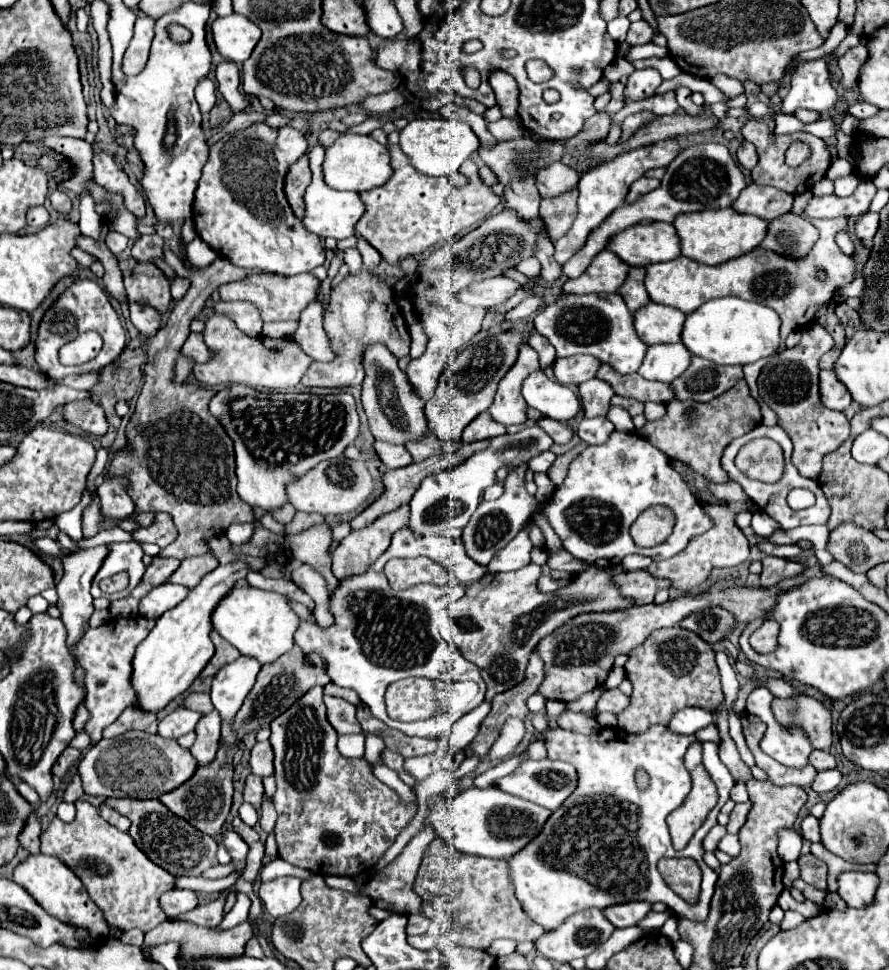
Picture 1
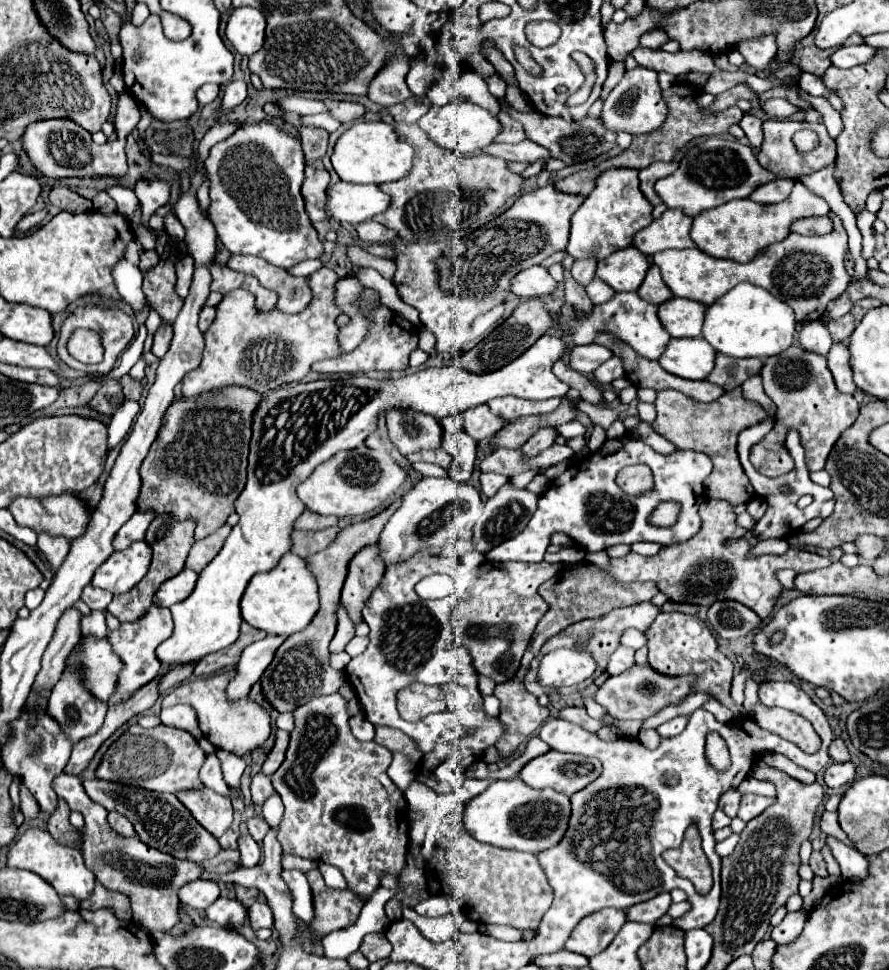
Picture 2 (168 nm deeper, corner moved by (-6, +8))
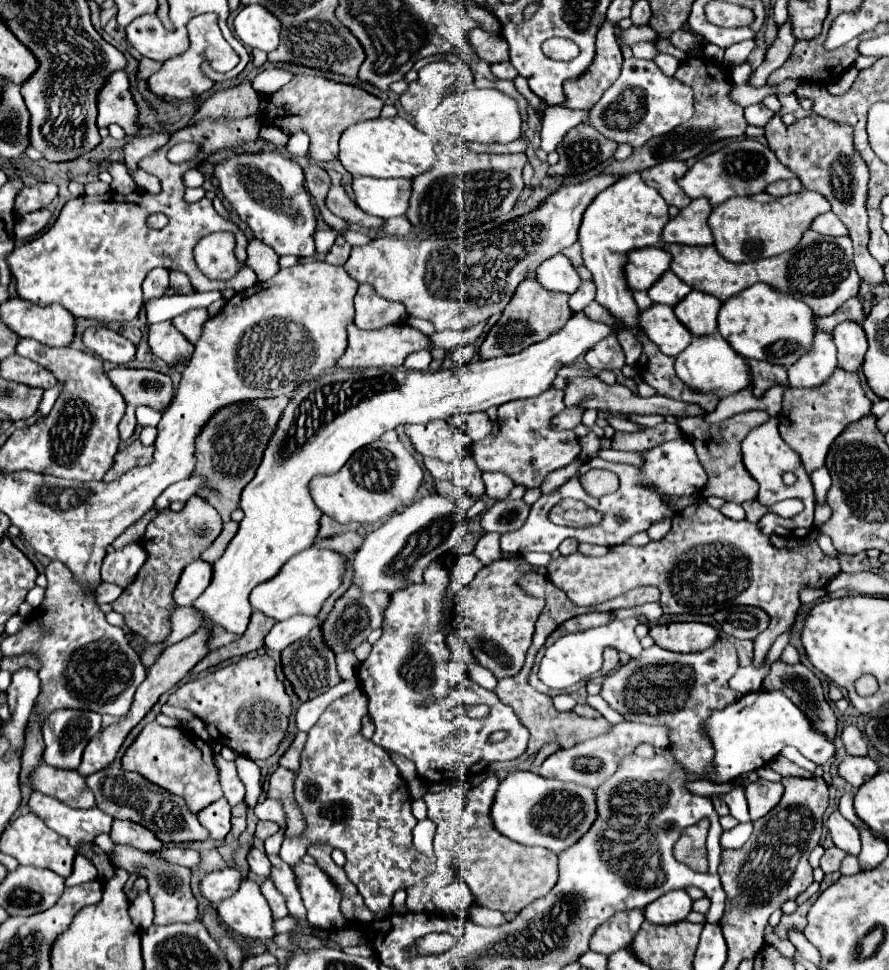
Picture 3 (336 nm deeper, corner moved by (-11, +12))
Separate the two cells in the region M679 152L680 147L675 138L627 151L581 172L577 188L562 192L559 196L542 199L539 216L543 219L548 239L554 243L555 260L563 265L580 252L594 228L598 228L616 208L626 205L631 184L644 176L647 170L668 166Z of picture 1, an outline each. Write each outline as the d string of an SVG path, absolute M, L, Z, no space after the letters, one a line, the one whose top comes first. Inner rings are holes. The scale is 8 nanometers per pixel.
M675 138L662 140L650 144L650 146L642 146L617 155L616 158L605 163L594 164L589 169L581 172L577 185L579 192L578 214L575 221L573 221L573 225L571 225L571 229L554 243L555 260L563 265L577 252L580 252L581 248L585 247L588 236L594 228L598 228L616 208L622 208L623 205L626 205L626 197L631 184L644 176L647 170L668 166L679 155L679 152L680 147Z
M577 188L562 192L559 196L544 198L540 202L540 218L543 219L545 231L550 242L555 243L564 236L578 214Z

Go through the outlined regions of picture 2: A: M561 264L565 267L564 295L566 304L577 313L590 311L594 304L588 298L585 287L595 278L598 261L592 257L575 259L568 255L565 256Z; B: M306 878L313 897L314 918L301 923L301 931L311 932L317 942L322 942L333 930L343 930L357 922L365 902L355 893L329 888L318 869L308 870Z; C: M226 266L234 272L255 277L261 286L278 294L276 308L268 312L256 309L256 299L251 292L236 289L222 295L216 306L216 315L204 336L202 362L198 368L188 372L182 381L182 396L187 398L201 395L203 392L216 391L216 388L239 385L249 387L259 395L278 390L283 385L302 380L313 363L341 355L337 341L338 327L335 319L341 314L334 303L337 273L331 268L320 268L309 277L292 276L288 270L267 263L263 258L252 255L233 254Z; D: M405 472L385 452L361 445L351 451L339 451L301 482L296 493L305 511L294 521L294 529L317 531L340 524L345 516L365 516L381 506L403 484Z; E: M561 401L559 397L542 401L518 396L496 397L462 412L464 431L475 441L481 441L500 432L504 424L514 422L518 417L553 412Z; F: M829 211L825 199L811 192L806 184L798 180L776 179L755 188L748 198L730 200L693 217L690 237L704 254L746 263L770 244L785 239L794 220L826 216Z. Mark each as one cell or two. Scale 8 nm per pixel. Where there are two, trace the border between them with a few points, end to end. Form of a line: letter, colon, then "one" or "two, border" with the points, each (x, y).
A: two, border (576, 259), (571, 264), (570, 274), (584, 287)
B: one
C: two, border (308, 277), (307, 285), (311, 294), (309, 302), (301, 311), (286, 313), (276, 307)
D: two, border (306, 510), (309, 509), (320, 514), (332, 514), (339, 521)
E: two, border (488, 403), (488, 407), (505, 423)
F: two, border (795, 181), (790, 194), (781, 201), (761, 203), (748, 197)

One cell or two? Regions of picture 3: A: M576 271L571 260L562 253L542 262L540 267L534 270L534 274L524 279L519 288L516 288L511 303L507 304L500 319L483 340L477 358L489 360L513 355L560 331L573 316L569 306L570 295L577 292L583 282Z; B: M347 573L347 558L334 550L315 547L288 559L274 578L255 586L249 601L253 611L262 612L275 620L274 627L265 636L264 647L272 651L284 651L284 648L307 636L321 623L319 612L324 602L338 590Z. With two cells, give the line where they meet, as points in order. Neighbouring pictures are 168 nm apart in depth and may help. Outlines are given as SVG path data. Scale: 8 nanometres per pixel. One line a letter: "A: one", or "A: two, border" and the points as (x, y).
A: two, border (533, 274), (547, 289), (562, 291), (569, 295)
B: two, border (318, 613), (300, 613), (275, 621)

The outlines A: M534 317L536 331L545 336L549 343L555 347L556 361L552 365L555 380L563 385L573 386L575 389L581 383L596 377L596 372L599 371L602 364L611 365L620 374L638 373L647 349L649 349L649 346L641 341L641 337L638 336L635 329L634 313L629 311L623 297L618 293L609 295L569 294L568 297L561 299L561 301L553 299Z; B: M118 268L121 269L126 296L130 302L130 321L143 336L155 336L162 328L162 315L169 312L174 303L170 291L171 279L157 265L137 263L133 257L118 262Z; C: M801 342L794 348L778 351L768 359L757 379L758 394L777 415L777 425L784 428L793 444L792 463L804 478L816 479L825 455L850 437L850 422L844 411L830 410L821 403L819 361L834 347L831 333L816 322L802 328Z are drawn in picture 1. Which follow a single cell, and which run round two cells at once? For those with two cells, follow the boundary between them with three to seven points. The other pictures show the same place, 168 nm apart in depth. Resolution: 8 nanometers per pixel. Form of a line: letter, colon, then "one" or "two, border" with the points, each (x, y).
A: two, border (556, 359), (573, 354), (589, 354), (596, 357), (602, 363)
B: two, border (130, 303), (132, 301), (152, 307), (162, 314)
C: one

